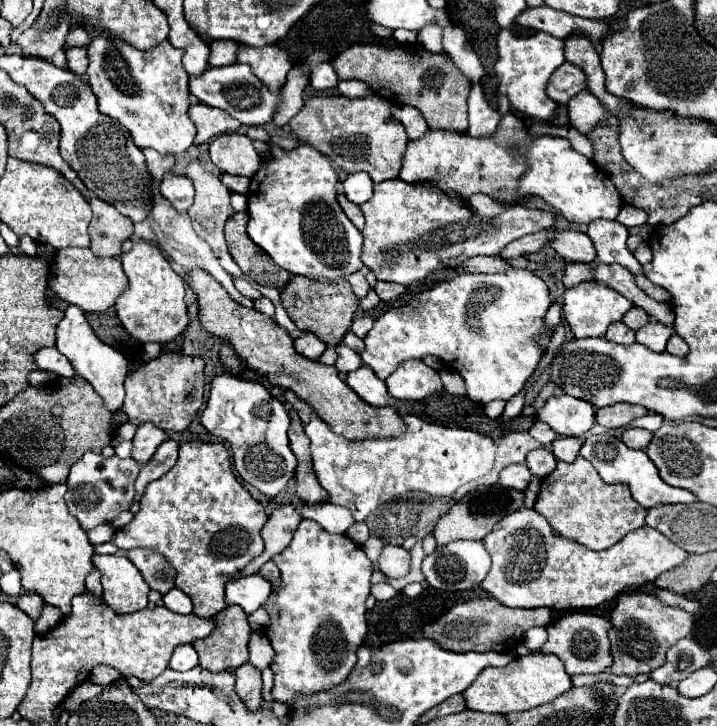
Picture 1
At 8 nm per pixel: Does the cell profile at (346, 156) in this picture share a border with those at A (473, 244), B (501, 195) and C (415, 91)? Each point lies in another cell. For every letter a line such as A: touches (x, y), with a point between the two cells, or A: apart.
A: touches (386, 179)
B: touches (403, 158)
C: touches (382, 98)

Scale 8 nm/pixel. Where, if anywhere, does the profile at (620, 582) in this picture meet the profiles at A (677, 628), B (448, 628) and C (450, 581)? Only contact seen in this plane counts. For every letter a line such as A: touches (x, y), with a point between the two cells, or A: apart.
A: touches (625, 591)
B: touches (520, 607)
C: touches (490, 558)

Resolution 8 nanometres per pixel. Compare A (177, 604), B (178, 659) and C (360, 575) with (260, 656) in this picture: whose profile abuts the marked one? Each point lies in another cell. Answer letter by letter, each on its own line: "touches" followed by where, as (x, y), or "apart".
A: apart
B: apart
C: touches (270, 646)

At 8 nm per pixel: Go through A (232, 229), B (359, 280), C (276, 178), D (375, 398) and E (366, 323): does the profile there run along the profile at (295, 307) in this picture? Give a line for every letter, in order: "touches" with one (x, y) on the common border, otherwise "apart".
A: touches (286, 283)
B: touches (352, 289)
C: touches (320, 279)
D: apart
E: touches (353, 320)

